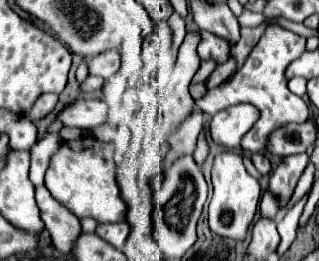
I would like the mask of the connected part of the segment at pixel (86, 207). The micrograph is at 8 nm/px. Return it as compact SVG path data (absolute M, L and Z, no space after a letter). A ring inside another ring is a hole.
M95 137L65 141L51 157L49 169L45 173L45 187L79 219L91 217L97 223L119 223L127 217L127 203L121 199L121 191L115 179L113 143L103 143Z

